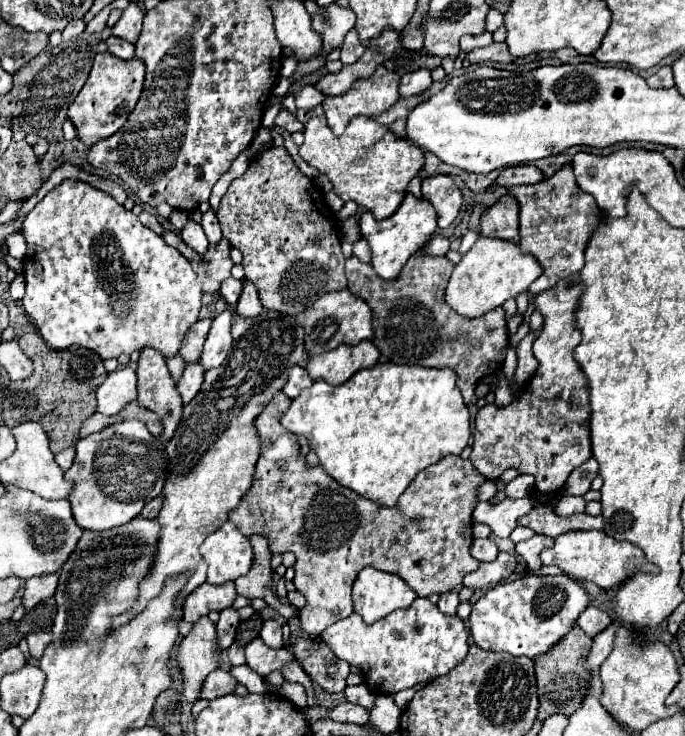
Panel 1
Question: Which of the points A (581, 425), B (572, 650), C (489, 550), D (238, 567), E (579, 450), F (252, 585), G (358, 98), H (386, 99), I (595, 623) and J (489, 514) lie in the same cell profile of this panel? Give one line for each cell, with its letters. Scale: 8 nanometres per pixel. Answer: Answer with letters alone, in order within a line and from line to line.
A E
B
C
D
F
G H
I
J

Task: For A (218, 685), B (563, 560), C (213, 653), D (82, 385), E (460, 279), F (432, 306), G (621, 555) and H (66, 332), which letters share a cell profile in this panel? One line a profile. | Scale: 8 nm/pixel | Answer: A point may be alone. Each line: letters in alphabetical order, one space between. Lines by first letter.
A
B G
C
D
E
F
H

